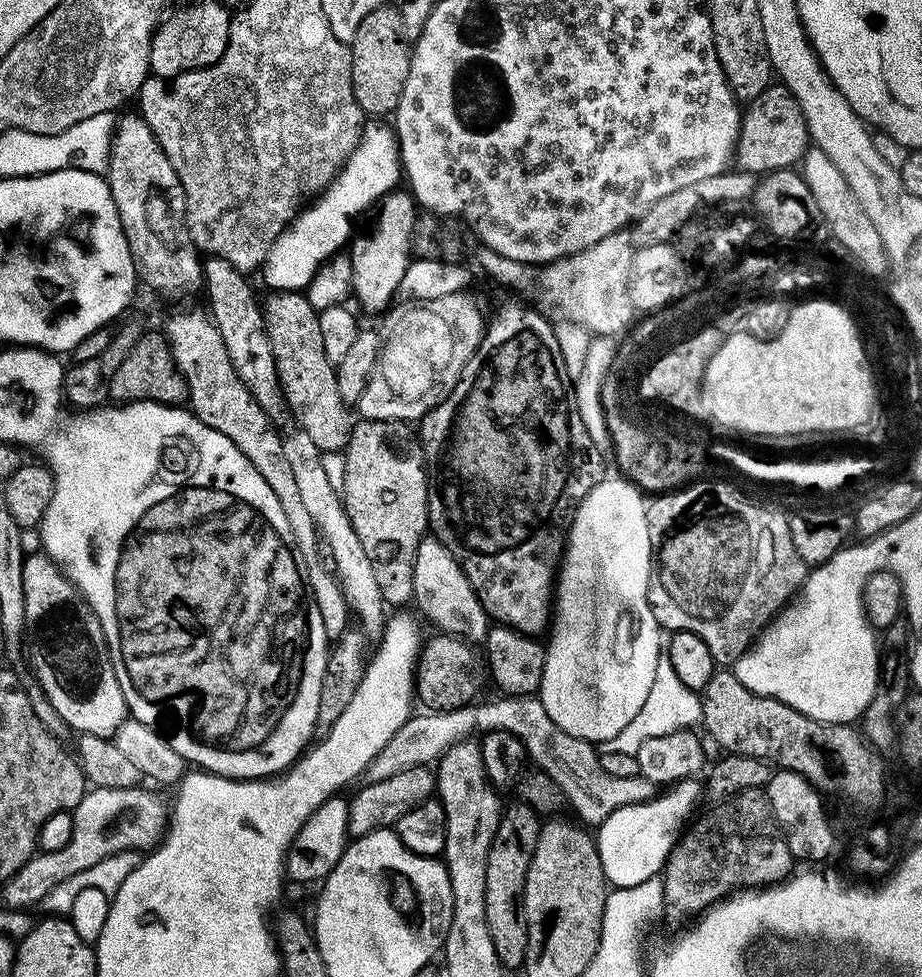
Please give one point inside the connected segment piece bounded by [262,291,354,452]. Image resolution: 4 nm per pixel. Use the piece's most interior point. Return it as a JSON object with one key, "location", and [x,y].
{"location":[308,379]}

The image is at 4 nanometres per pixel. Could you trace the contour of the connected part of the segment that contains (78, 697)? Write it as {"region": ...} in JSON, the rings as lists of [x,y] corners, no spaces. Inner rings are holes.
{"region":[[[25,555],[22,566],[22,590],[24,591],[24,635],[27,641],[28,664],[36,675],[35,683],[44,691],[44,697],[54,706],[58,718],[76,734],[115,737],[116,732],[129,719],[128,703],[118,686],[118,674],[114,674],[112,659],[102,634],[102,626],[80,594],[80,589],[64,574],[64,569],[47,556]]]}

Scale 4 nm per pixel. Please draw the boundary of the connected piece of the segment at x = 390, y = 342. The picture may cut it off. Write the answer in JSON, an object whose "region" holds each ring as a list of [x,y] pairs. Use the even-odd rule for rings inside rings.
{"region":[[[467,291],[446,294],[446,298],[400,302],[383,313],[384,321],[378,325],[380,333],[380,363],[370,374],[366,390],[358,405],[359,415],[366,420],[419,421],[429,410],[435,408],[456,389],[460,375],[475,356],[484,337],[486,315],[480,304]]]}

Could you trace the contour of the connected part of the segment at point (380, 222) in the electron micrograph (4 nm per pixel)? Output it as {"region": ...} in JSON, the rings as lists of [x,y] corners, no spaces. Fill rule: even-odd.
{"region":[[[400,191],[387,192],[378,201],[371,213],[372,228],[366,229],[361,236],[359,233],[350,244],[354,300],[368,312],[383,313],[397,299],[402,274],[406,274],[414,252],[412,235],[416,230],[418,205],[407,191]]]}

